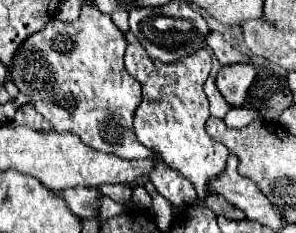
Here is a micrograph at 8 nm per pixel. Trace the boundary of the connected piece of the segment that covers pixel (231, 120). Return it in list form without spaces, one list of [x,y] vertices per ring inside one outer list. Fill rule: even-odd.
[[[231,108],[225,116],[225,122],[229,128],[241,128],[247,126],[251,120],[261,119],[261,113],[256,110],[247,110],[247,108]]]

